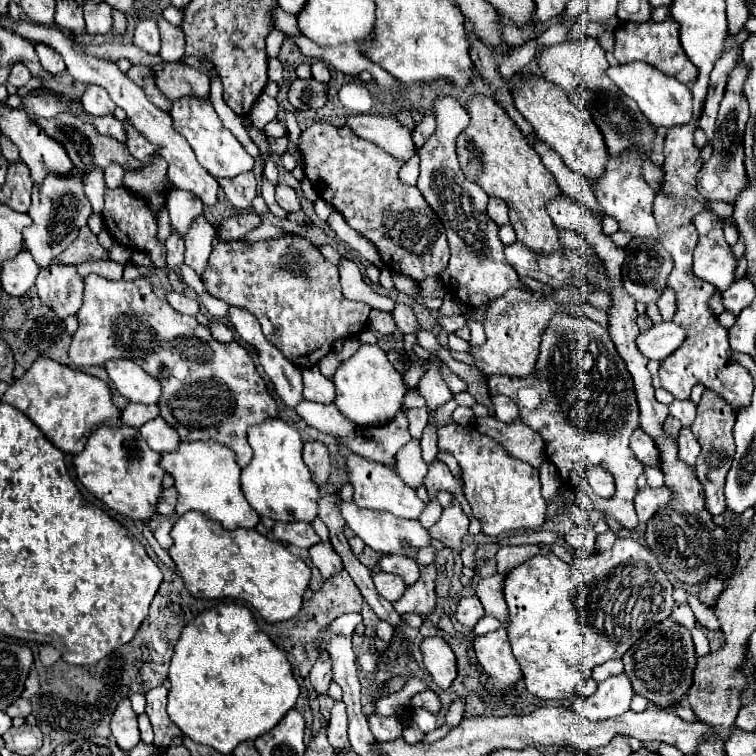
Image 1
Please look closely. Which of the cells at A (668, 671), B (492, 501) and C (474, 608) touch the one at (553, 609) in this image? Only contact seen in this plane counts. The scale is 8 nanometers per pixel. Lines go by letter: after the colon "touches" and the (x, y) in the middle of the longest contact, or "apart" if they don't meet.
A: touches (643, 635)
B: apart
C: apart

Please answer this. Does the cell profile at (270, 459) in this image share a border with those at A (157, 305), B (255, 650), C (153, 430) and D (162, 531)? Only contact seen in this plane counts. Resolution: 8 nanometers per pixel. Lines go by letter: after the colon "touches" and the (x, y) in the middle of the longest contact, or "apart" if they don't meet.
A: touches (247, 439)
B: apart
C: apart
D: apart

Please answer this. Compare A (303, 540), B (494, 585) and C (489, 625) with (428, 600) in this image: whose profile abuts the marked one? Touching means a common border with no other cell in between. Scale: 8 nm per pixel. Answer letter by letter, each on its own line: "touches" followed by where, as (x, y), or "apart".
A: apart
B: apart
C: apart

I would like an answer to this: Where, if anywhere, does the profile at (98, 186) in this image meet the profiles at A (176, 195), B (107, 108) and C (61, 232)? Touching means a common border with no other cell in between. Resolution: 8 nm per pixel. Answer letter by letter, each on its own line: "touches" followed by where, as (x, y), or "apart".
A: apart
B: apart
C: touches (86, 194)

